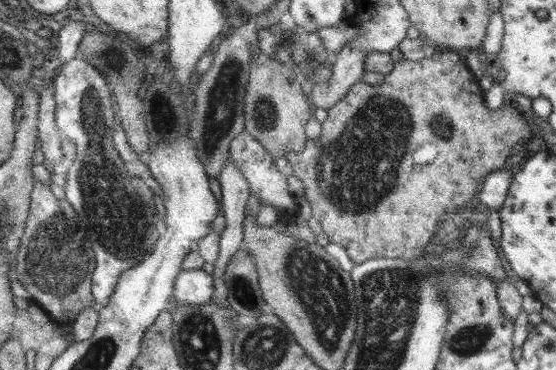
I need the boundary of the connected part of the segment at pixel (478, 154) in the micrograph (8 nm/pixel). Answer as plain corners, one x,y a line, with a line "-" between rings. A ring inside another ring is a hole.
439,49
431,56
416,61
403,58
394,62
391,73
388,73
380,84
368,84
363,80
355,84
351,88
351,92
334,108
330,109
329,119
324,123
323,135
316,140
310,139
302,152
291,152
287,155
292,160
294,174
304,182
305,195
311,203
313,216
321,221
330,240
344,246
356,264
363,264
365,261
379,257
405,261
421,258
421,255
425,255
425,245
431,239
439,237
441,226
447,218
459,213
467,202
473,199
477,185
482,183
484,177
495,170
508,167
513,147
530,138
533,130
527,115
511,105
497,109
487,107
483,99
485,91
479,87
478,80
467,67
466,58
449,50
-
421,145
433,145
437,149
437,155
431,159
431,163
421,164
415,161
413,155
419,151

